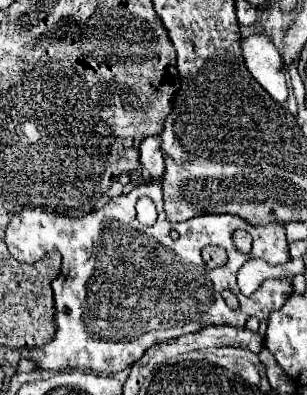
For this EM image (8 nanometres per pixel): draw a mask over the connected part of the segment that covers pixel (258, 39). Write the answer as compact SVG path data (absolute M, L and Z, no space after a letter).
M252 34L240 40L240 48L246 68L254 80L260 82L276 102L286 102L288 86L284 78L282 58L272 40L266 34Z

